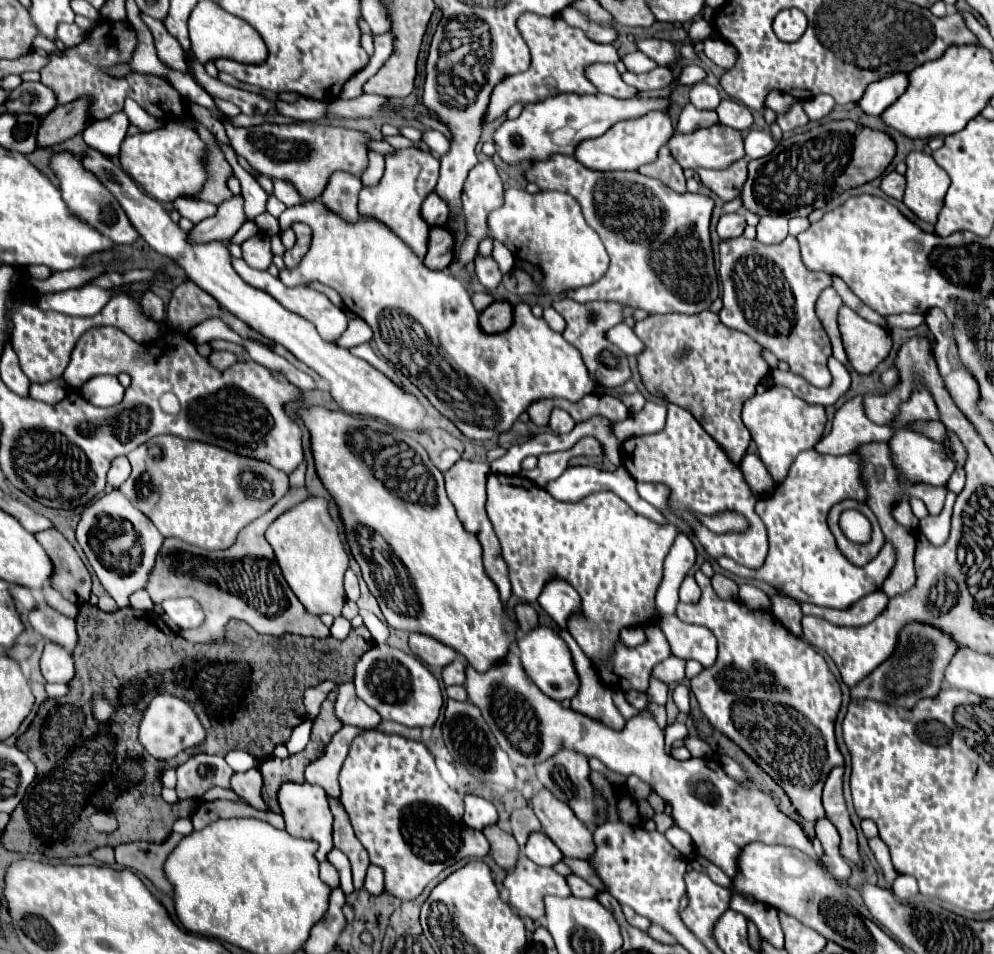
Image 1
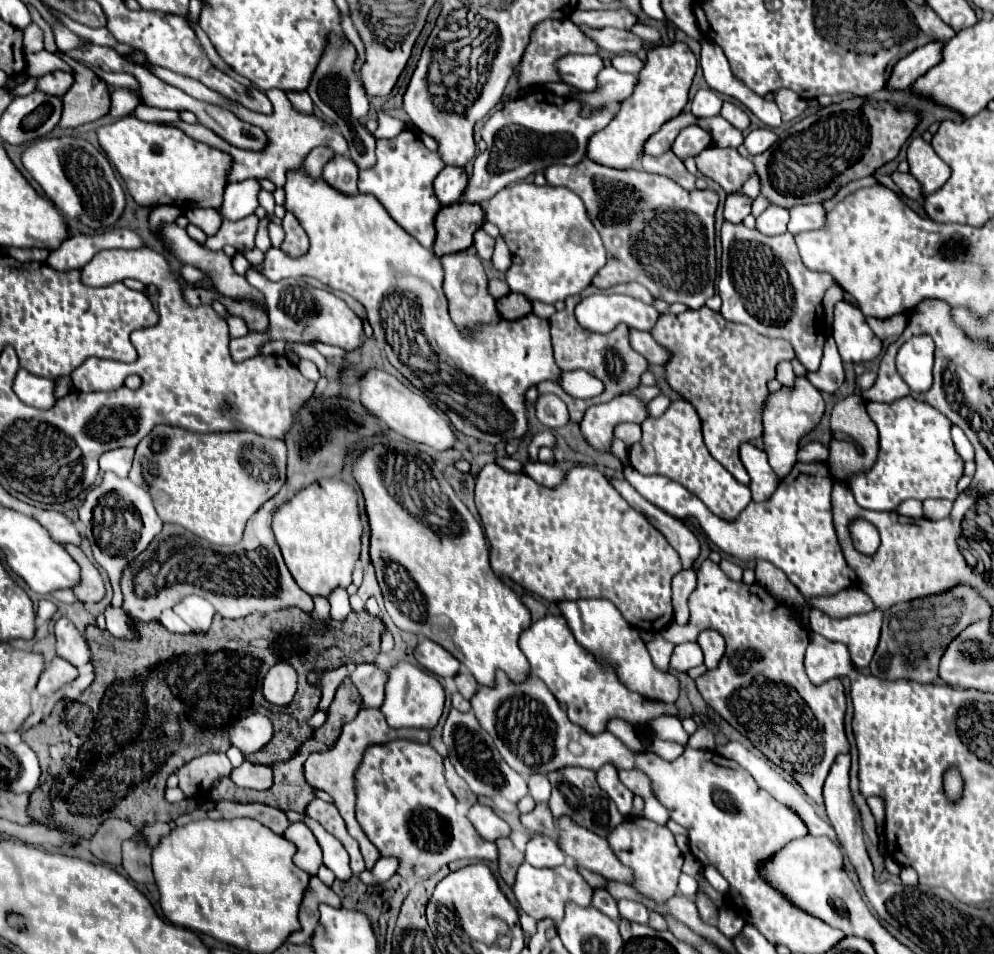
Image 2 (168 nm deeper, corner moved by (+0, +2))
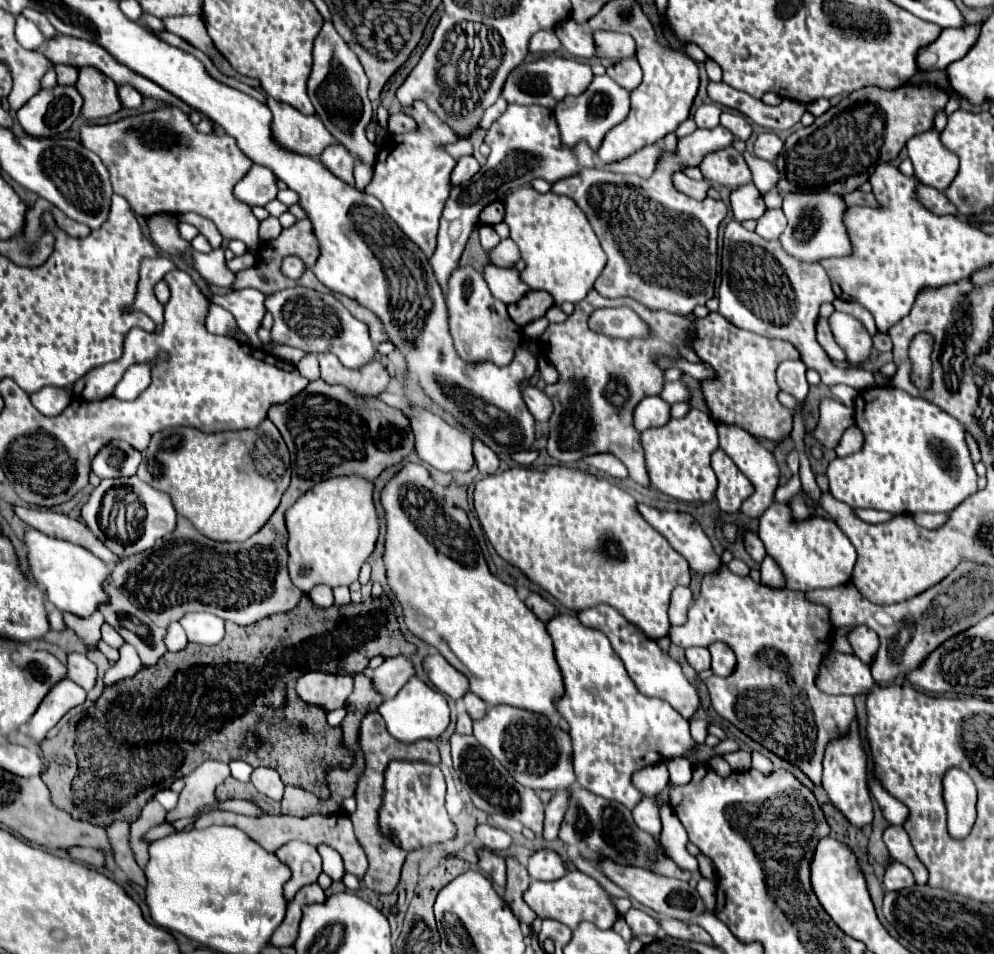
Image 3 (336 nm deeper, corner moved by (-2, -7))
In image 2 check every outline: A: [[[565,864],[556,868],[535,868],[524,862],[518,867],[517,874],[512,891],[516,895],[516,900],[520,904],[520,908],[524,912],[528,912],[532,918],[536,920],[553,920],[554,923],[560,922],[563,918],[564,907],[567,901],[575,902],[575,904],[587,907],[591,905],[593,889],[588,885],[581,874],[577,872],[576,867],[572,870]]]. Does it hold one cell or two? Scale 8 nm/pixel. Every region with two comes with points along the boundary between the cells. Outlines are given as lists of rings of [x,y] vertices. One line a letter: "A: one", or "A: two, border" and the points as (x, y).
A: one

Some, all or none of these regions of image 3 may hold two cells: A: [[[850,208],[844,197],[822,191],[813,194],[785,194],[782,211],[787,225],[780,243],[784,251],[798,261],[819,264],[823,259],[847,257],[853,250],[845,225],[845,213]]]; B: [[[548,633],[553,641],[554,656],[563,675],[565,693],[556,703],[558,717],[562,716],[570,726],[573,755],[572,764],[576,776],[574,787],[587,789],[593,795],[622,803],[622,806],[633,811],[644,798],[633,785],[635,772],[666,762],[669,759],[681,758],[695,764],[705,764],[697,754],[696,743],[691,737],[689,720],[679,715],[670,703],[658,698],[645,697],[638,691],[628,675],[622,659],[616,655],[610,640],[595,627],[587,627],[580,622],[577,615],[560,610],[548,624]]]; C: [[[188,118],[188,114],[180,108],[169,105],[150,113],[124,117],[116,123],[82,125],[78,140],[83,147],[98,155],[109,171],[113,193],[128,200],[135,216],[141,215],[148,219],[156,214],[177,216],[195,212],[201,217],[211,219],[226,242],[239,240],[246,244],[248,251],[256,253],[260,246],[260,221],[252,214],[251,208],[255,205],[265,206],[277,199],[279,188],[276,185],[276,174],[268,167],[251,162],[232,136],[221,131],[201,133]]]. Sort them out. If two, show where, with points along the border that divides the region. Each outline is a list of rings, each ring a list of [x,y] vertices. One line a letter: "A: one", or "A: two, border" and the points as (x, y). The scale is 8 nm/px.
A: one
B: one
C: two, border (253, 163), (245, 175), (233, 187), (234, 195), (251, 207)

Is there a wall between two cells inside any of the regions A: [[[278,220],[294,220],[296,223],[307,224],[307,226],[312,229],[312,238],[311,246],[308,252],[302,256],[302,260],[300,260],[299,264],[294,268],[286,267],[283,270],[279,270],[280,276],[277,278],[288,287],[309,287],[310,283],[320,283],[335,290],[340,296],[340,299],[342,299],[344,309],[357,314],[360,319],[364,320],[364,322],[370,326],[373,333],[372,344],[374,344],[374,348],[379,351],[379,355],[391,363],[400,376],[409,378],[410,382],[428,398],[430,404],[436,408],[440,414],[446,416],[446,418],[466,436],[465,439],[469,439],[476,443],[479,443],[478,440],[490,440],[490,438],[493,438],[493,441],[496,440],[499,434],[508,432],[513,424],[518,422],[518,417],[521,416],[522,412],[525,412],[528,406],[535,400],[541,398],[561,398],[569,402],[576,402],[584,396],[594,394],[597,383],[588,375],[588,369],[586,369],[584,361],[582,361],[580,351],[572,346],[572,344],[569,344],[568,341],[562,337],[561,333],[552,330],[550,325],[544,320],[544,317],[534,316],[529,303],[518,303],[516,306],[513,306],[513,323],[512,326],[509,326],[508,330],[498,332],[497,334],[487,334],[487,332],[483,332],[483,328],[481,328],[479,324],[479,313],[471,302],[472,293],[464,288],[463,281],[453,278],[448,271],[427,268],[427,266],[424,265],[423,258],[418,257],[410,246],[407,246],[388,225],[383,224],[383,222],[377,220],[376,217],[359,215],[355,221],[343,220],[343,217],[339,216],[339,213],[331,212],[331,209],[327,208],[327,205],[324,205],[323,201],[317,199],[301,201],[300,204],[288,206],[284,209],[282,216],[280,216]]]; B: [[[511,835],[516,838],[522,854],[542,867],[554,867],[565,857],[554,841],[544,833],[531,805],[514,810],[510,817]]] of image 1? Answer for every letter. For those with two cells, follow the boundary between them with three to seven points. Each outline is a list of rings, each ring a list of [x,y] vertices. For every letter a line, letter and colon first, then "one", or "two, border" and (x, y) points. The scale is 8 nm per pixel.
A: one
B: two, border (543, 831), (534, 832), (525, 841), (522, 849)

